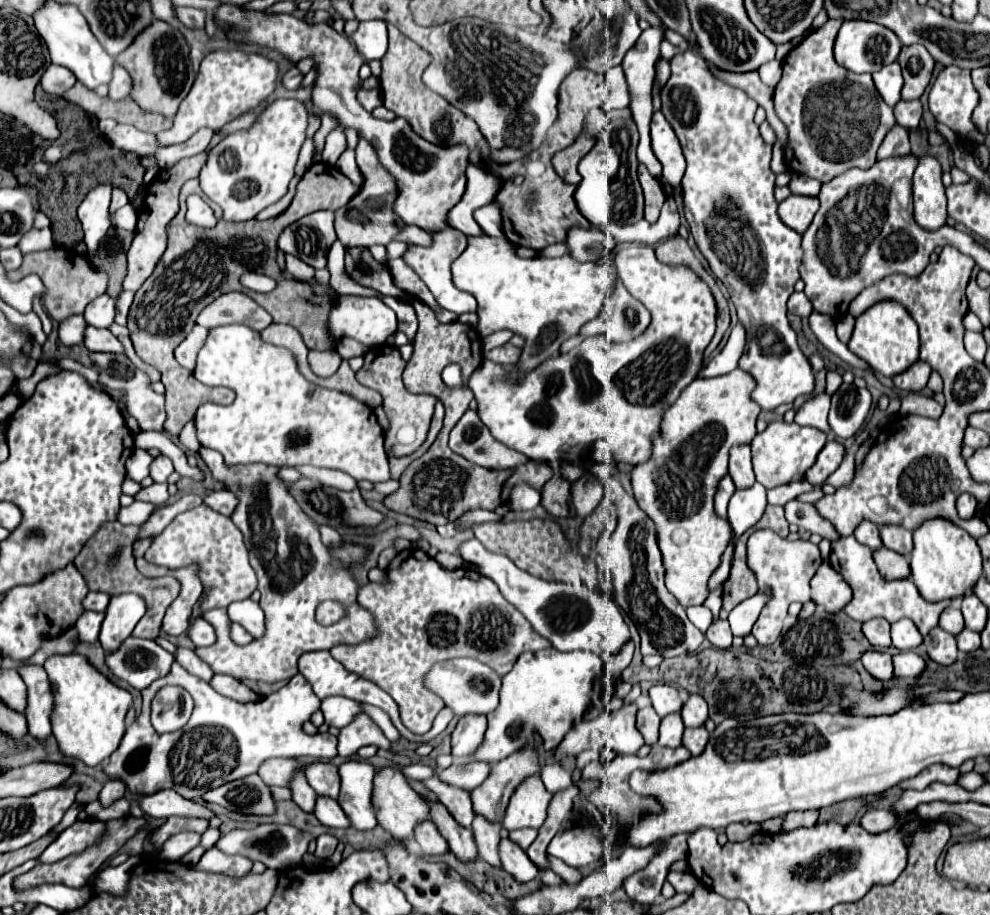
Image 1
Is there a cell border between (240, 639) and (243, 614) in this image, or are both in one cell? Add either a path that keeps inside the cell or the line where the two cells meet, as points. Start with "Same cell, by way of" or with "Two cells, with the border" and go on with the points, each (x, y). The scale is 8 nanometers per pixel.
Two cells, with the border (230, 622), (235, 622), (239, 625), (242, 625), (254, 638)

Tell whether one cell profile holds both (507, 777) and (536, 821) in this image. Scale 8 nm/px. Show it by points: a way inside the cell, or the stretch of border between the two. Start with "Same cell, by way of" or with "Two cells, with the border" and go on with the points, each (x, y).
Two cells, with the border (502, 822), (509, 799), (513, 791), (519, 786), (519, 783), (525, 777), (539, 774)

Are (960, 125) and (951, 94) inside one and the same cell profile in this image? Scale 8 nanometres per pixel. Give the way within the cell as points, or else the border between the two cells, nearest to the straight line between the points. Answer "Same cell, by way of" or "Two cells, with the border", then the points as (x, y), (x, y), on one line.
Same cell, by way of (960, 108)

